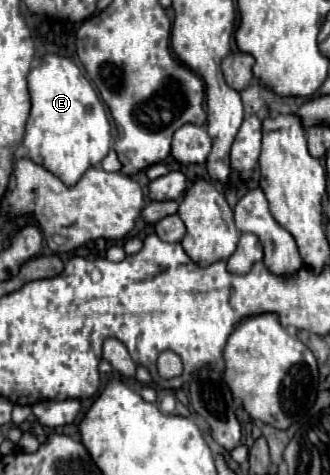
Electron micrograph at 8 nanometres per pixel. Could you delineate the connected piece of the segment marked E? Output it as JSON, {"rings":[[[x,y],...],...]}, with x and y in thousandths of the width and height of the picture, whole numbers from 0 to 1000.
{"rings":[[[167,114],[142,118],[142,126],[124,139],[88,152],[88,194],[94,194],[100,232],[82,253],[70,307],[82,312],[82,324],[106,345],[167,366],[197,392],[227,392],[239,375],[264,362],[264,354],[294,354],[306,345],[306,337],[336,312],[336,261],[324,257],[318,223],[294,206],[294,194],[252,160],[252,152],[215,126]]]}

